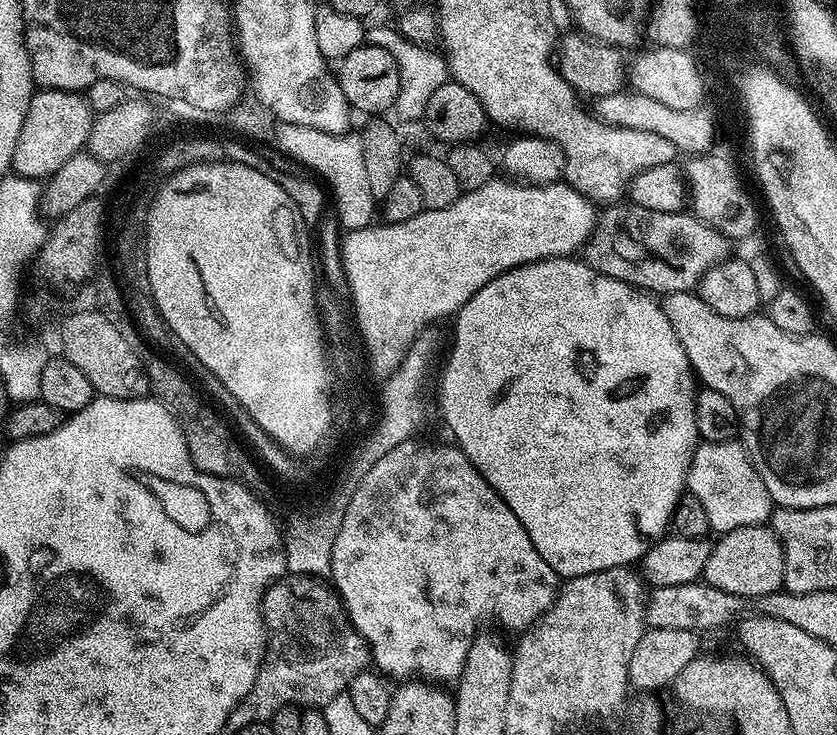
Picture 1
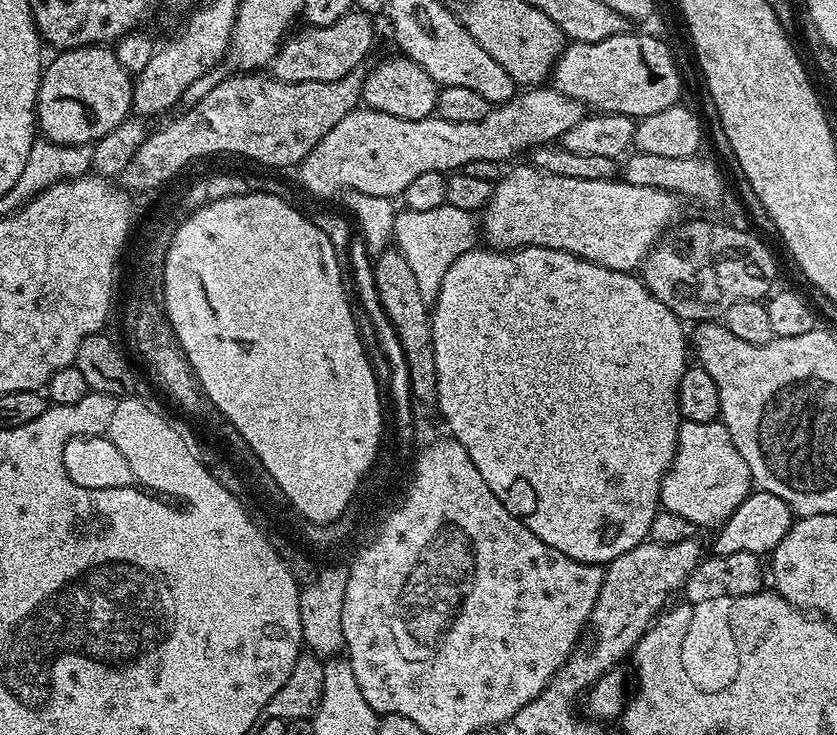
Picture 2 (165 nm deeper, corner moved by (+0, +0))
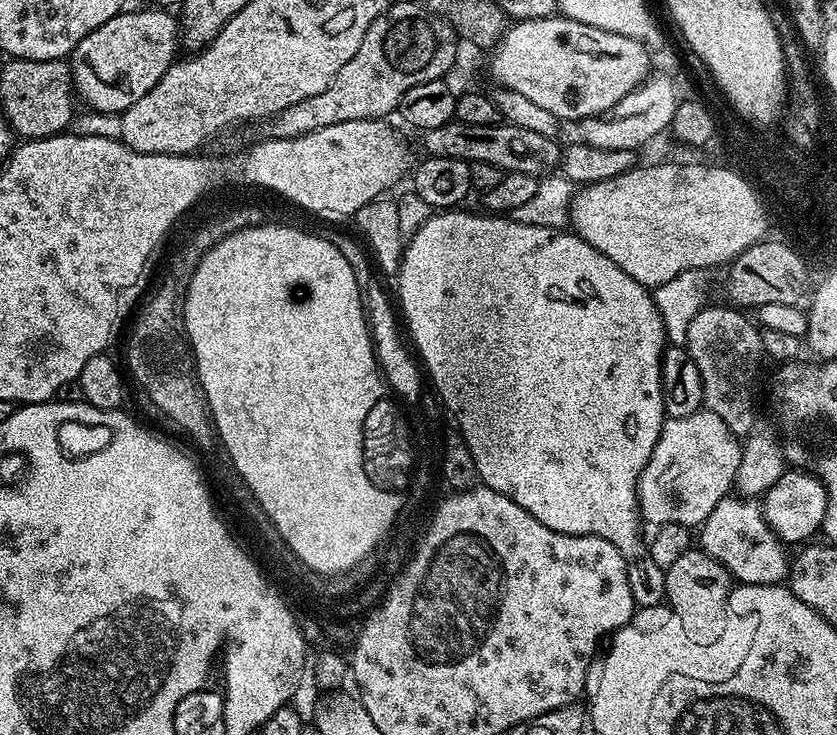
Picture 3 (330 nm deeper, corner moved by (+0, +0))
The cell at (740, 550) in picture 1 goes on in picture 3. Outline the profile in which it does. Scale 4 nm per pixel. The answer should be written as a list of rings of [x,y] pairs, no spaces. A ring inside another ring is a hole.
[[[690,550],[682,554],[682,558],[676,559],[674,566],[667,568],[665,574],[667,607],[678,614],[682,630],[686,630],[686,634],[693,638],[718,638],[724,633],[733,587],[734,581],[726,566],[702,550]]]

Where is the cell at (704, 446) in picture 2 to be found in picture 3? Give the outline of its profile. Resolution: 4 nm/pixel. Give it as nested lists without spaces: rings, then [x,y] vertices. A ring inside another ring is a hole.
[[[701,410],[686,418],[665,419],[658,442],[650,454],[650,462],[640,475],[636,497],[640,503],[640,514],[652,526],[661,524],[686,524],[699,526],[712,513],[714,506],[733,491],[738,474],[738,462],[742,444],[733,432],[718,418],[718,414]]]

